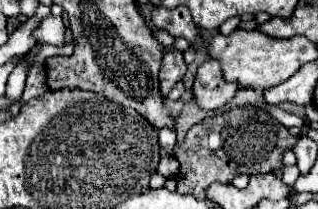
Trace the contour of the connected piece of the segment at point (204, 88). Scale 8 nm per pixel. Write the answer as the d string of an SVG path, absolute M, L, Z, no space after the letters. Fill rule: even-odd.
M209 58L199 66L193 84L193 96L203 110L223 108L237 92L237 84L225 82L221 74L221 64L215 58Z

